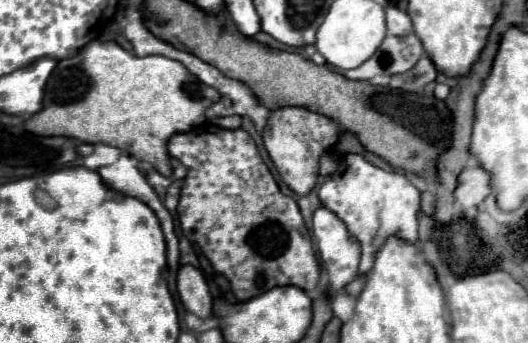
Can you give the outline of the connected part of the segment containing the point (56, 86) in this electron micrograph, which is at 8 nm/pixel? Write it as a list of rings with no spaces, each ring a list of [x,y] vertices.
[[[93,40],[89,42],[85,48],[81,48],[73,58],[65,58],[61,60],[51,78],[47,80],[47,86],[45,86],[45,104],[43,104],[43,110],[39,110],[37,114],[33,114],[27,122],[25,122],[25,130],[27,132],[33,132],[37,136],[69,136],[69,138],[75,138],[75,140],[81,140],[81,142],[87,142],[87,144],[109,144],[109,146],[117,146],[125,152],[129,152],[133,158],[137,160],[145,160],[149,162],[155,170],[159,170],[163,176],[171,176],[173,170],[171,170],[171,164],[169,164],[169,152],[167,152],[167,140],[177,134],[177,132],[187,132],[191,130],[193,126],[199,126],[205,122],[205,110],[215,104],[219,100],[219,92],[215,88],[209,88],[207,84],[199,84],[197,78],[177,60],[171,60],[167,56],[145,56],[145,58],[139,58],[139,56],[133,56],[129,54],[127,50],[123,50],[119,44],[115,42],[101,42],[101,40]]]

